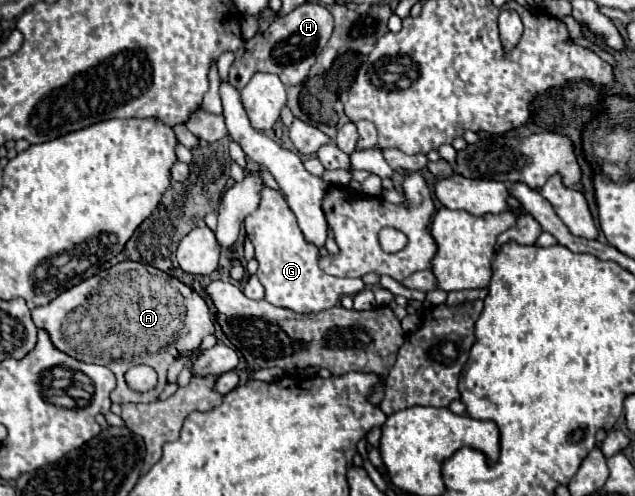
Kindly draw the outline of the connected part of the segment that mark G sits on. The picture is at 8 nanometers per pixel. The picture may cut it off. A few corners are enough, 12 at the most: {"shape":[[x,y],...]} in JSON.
{"shape":[[270,187],[244,227],[268,303],[296,313],[364,289],[320,269]]}

